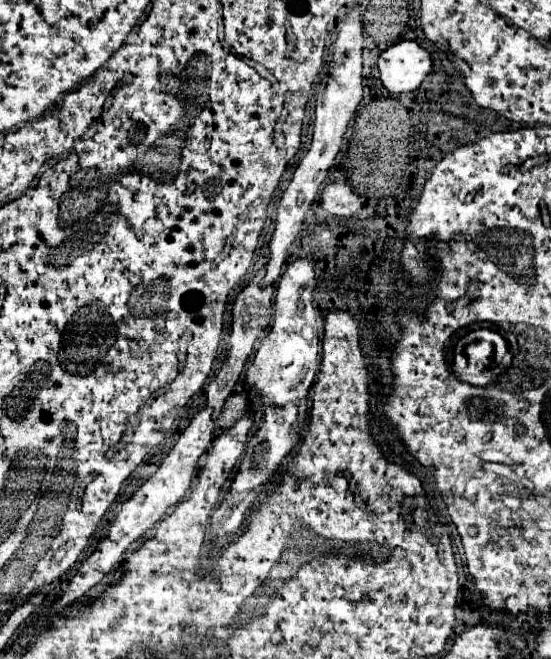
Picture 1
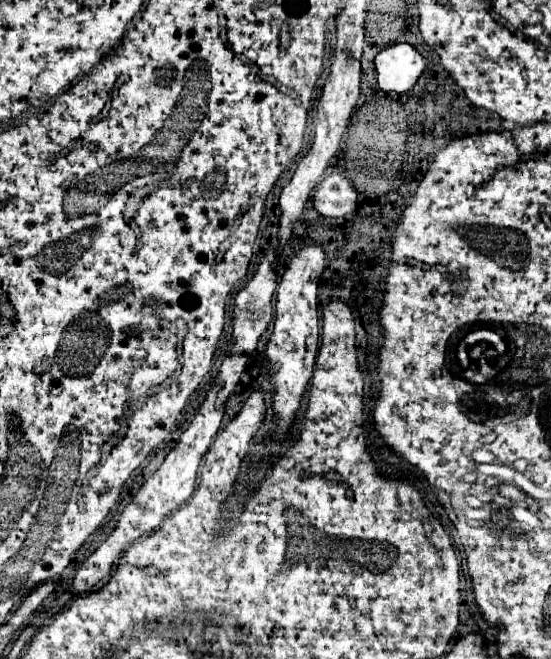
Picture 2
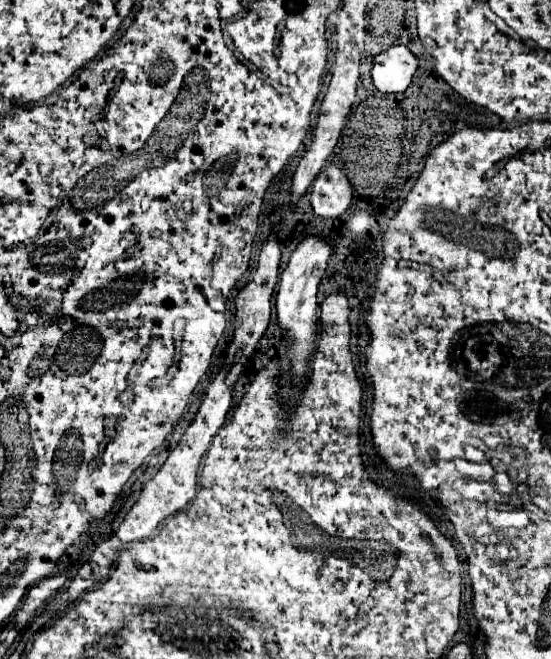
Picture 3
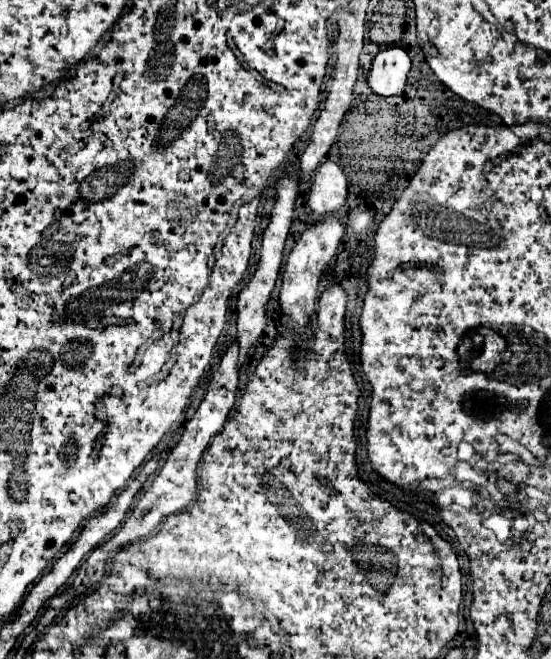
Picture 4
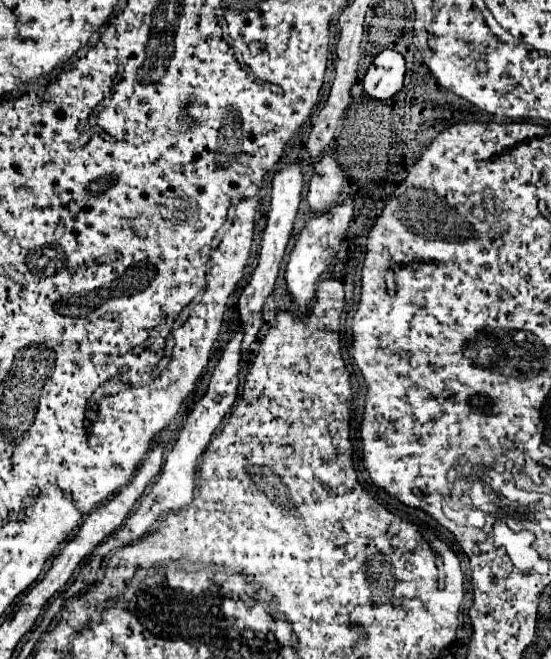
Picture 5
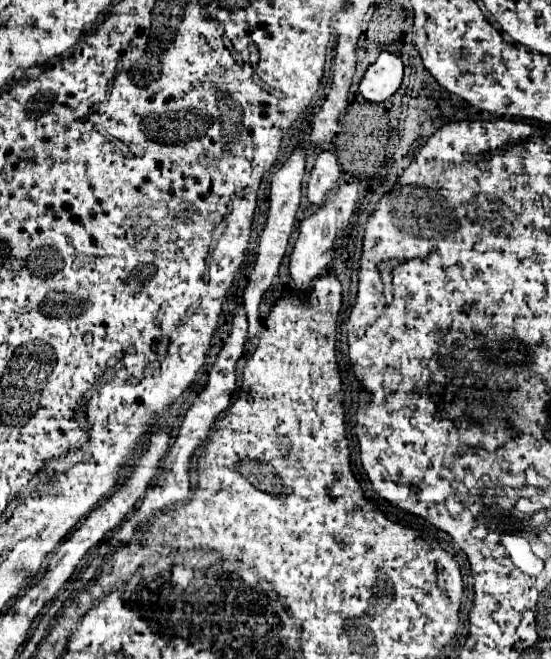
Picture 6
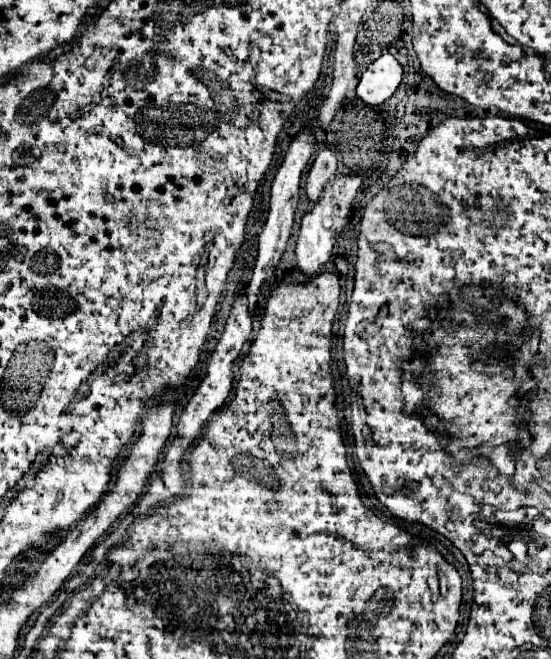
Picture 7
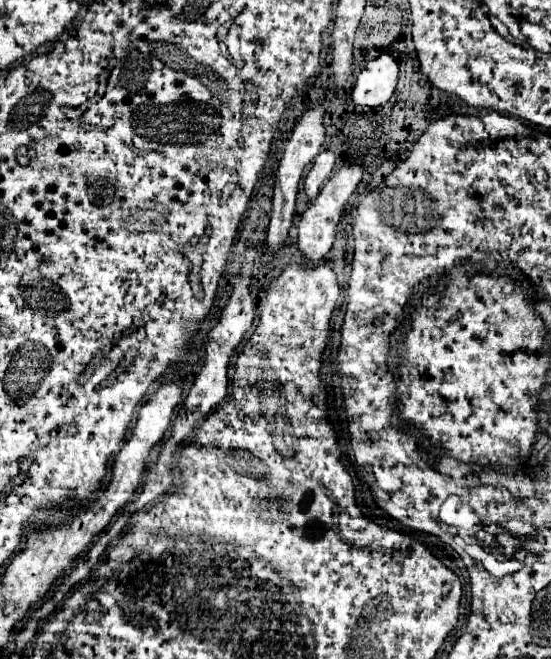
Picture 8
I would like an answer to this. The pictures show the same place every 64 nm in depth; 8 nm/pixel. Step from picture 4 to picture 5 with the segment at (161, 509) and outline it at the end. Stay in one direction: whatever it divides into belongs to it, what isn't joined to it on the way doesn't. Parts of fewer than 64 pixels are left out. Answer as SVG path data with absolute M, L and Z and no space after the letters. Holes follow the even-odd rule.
M240 322L240 328L236 332L236 336L226 344L222 358L218 360L212 376L210 376L210 384L206 394L196 402L196 406L192 408L192 412L188 414L182 432L172 448L172 452L166 456L164 464L162 464L162 472L160 478L148 488L148 492L140 498L140 506L134 510L134 514L130 516L130 520L126 522L126 526L122 526L122 542L130 542L140 538L142 534L148 532L148 528L156 522L156 518L162 512L170 512L170 510L180 510L184 506L188 506L192 502L194 496L194 468L196 462L200 458L200 454L204 452L204 448L210 442L210 436L214 434L214 430L220 426L222 418L226 416L226 412L232 408L234 400L236 400L236 390L238 390L238 368L240 368L240 344L242 344L242 336L244 336L244 328Z

